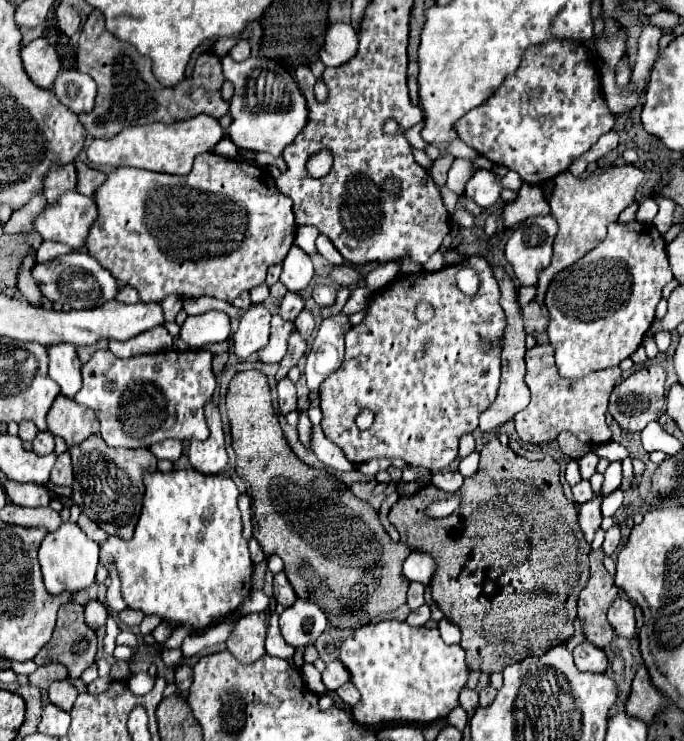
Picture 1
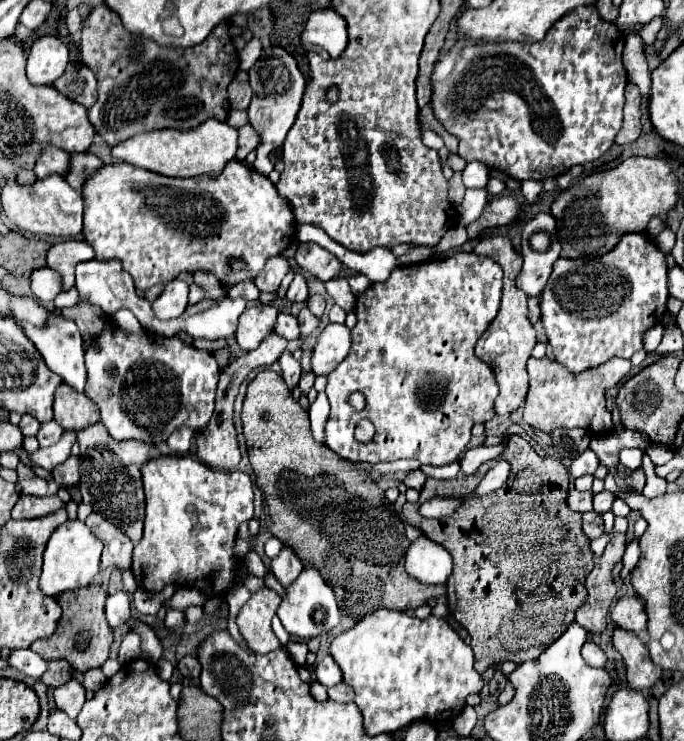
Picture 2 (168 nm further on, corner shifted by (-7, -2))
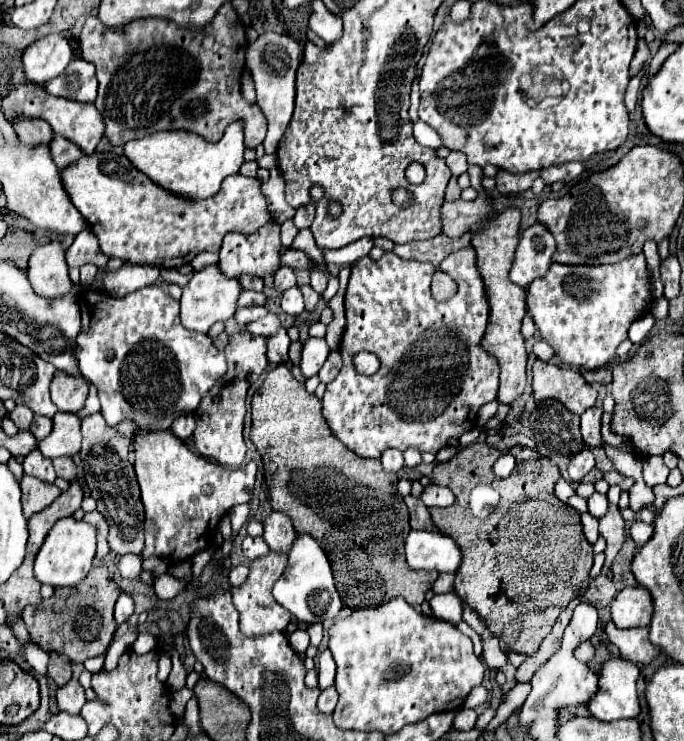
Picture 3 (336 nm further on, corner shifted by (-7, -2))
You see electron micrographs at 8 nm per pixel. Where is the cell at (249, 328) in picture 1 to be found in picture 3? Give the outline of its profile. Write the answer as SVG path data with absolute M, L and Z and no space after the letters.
M264 306L242 308L242 310L238 310L238 312L236 312L236 322L238 322L240 330L246 330L246 328L248 328L248 324L252 324L254 320L258 320L258 318L262 318L262 316L266 316L266 314L268 314L268 310L266 310Z

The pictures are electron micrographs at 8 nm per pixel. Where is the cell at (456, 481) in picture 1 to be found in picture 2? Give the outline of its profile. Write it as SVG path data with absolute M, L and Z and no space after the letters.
M504 436L504 442L502 442L500 446L486 446L486 444L480 444L480 446L468 448L468 450L464 452L462 460L460 460L460 470L462 470L466 476L472 474L480 464L498 458L504 446L506 446L506 436Z

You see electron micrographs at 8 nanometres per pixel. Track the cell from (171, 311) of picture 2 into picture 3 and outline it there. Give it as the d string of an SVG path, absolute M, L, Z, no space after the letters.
M210 266L202 272L194 272L192 280L186 286L182 286L182 298L180 298L182 324L190 330L206 334L214 322L220 320L226 322L234 314L234 302L238 300L238 294L240 294L238 280L222 278L218 266Z

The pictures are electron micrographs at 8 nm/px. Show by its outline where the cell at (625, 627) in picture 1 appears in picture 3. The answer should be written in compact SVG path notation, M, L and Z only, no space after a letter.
M642 586L624 588L612 602L612 622L618 628L648 628L650 614L650 594Z

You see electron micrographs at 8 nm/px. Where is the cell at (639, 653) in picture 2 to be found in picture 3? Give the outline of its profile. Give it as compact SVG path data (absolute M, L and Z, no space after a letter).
M608 622L606 624L606 636L614 646L618 646L622 658L632 662L632 664L646 666L660 654L660 650L654 648L648 640L648 628L620 630L612 622Z

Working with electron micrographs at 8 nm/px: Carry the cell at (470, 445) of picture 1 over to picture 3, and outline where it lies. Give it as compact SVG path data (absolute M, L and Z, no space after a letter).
M494 400L490 404L484 404L478 412L478 426L484 426L496 414L496 408L498 408L498 400Z

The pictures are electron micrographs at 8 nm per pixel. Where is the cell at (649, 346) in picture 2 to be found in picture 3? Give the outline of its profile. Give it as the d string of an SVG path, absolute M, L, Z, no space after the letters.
M648 314L648 316L642 316L638 322L634 322L634 328L630 330L628 338L630 338L634 344L642 342L642 340L644 340L644 338L646 338L646 336L652 332L654 324L656 324L656 318L654 318L652 314Z

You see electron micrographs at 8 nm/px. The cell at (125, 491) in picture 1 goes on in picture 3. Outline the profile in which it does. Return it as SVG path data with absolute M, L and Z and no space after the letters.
M90 414L82 418L82 468L84 484L90 496L98 502L98 512L110 526L108 542L116 554L140 554L144 546L144 506L140 502L140 488L136 482L134 466L128 460L128 450L134 444L138 426L134 422L122 422L118 428L108 428L102 414Z

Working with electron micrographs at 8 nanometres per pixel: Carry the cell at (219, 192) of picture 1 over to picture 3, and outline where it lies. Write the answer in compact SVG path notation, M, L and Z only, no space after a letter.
M90 154L82 156L78 162L70 164L62 172L62 182L66 192L72 198L72 204L80 210L84 220L88 222L90 230L100 242L102 252L108 258L120 258L128 264L138 266L158 266L158 268L180 268L186 262L190 264L198 254L202 252L220 252L222 238L230 232L238 234L254 234L262 226L272 222L272 214L268 210L268 202L260 190L258 178L248 178L242 174L228 176L222 182L222 188L218 194L206 198L206 200L186 200L182 196L172 194L170 190L164 190L156 182L152 182L146 174L142 174L138 168L130 164L130 160L124 154Z

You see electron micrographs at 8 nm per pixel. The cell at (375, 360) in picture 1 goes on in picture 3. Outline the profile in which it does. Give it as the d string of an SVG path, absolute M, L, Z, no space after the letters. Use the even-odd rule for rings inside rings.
M472 246L452 252L440 266L432 262L402 260L394 252L384 252L378 262L364 258L352 266L346 290L346 336L340 342L344 366L340 374L326 386L322 398L322 414L332 434L356 456L378 458L386 448L418 448L420 452L438 452L448 440L460 438L476 426L480 406L494 402L498 396L498 364L482 348L480 340L488 326L488 298L486 286L476 266L476 252ZM436 270L446 272L458 284L458 292L448 302L436 302L430 294L430 282ZM358 352L372 352L380 360L380 368L372 376L358 374L354 356Z

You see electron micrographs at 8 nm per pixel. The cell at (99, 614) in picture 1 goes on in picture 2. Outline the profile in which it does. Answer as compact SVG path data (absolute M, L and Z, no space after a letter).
M116 592L106 600L106 620L112 628L124 624L132 612L132 598L128 592Z

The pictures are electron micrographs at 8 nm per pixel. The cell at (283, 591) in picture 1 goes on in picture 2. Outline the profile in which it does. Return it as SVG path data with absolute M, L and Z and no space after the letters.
M282 544L282 550L276 558L272 558L272 572L276 576L276 580L282 584L282 586L288 586L290 582L294 582L294 578L298 578L298 574L302 572L302 562L300 558L296 556L296 552Z

